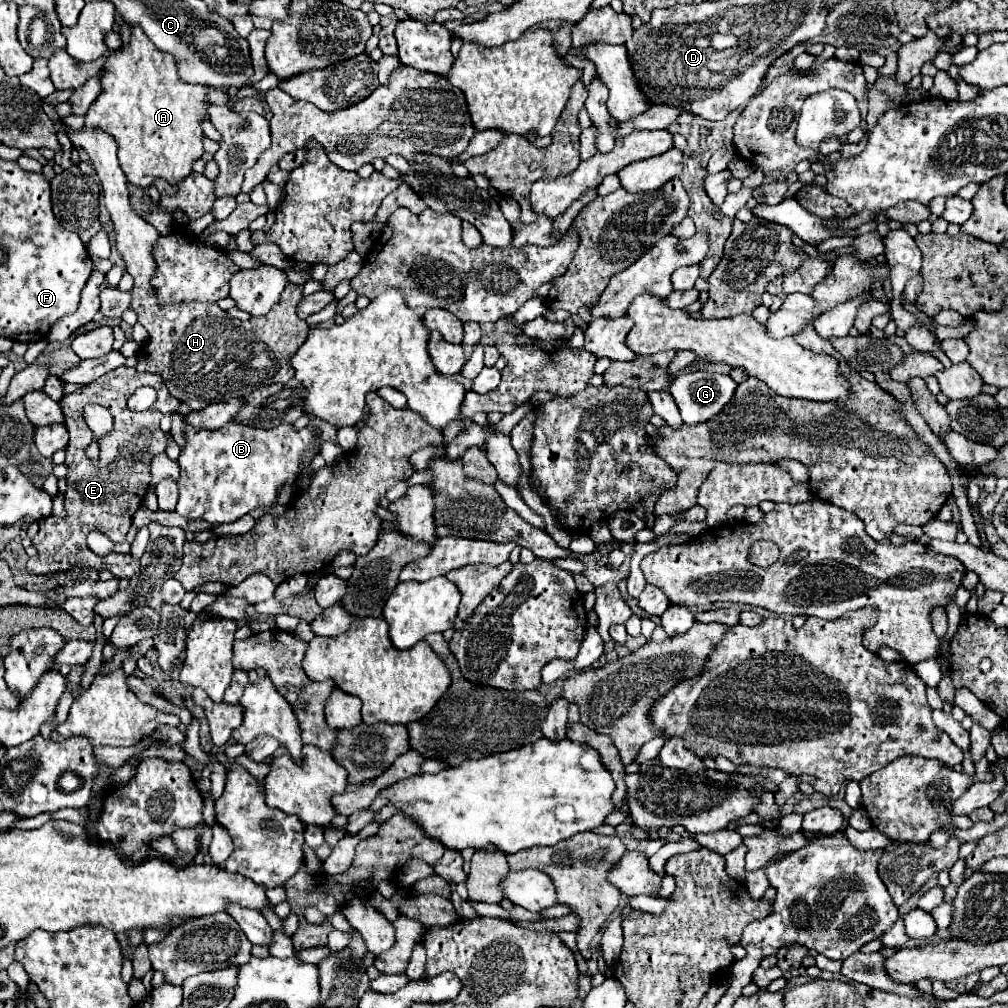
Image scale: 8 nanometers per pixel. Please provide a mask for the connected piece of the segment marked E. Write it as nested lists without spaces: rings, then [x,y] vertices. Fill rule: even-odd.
[[[119,366],[115,368],[115,372],[107,372],[107,376],[101,376],[89,386],[83,386],[73,394],[67,394],[59,404],[65,414],[65,426],[71,436],[65,458],[65,464],[69,466],[67,480],[71,480],[65,492],[67,518],[49,516],[47,520],[39,520],[39,532],[33,538],[37,556],[27,562],[27,572],[49,574],[59,570],[69,570],[73,566],[79,568],[87,566],[95,570],[109,570],[117,578],[131,578],[135,576],[135,572],[139,572],[139,562],[131,554],[117,554],[117,552],[109,556],[93,554],[87,548],[87,534],[91,530],[97,530],[107,534],[117,544],[125,540],[125,532],[131,526],[131,518],[135,510],[141,506],[151,482],[151,474],[149,474],[151,456],[155,456],[155,452],[165,452],[167,448],[167,436],[161,432],[159,420],[161,416],[175,412],[179,400],[169,394],[159,374],[137,372],[135,368]],[[139,386],[153,386],[159,394],[157,402],[145,412],[133,412],[127,408],[129,396]],[[87,404],[101,404],[113,414],[115,420],[113,430],[97,440],[101,446],[101,456],[97,464],[89,462],[85,456],[85,448],[93,440],[93,432],[83,418],[83,408]]]

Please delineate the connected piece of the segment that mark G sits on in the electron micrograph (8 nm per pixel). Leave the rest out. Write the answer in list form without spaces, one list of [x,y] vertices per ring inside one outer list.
[[[693,372],[679,374],[669,394],[675,398],[685,424],[701,424],[717,416],[735,396],[737,382],[731,376]]]

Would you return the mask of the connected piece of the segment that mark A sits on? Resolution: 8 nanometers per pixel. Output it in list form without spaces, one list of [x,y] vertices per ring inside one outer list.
[[[131,26],[131,42],[127,48],[117,52],[109,58],[105,64],[105,76],[101,78],[103,92],[91,104],[85,116],[85,126],[93,128],[99,126],[105,132],[109,132],[117,144],[119,144],[119,162],[121,168],[131,184],[141,186],[147,190],[155,178],[165,178],[167,182],[175,184],[191,174],[193,160],[201,158],[203,144],[201,144],[201,118],[207,114],[205,102],[207,102],[207,86],[199,84],[187,84],[179,78],[173,56],[167,56],[165,52],[159,52],[151,40],[143,34],[141,28]]]

